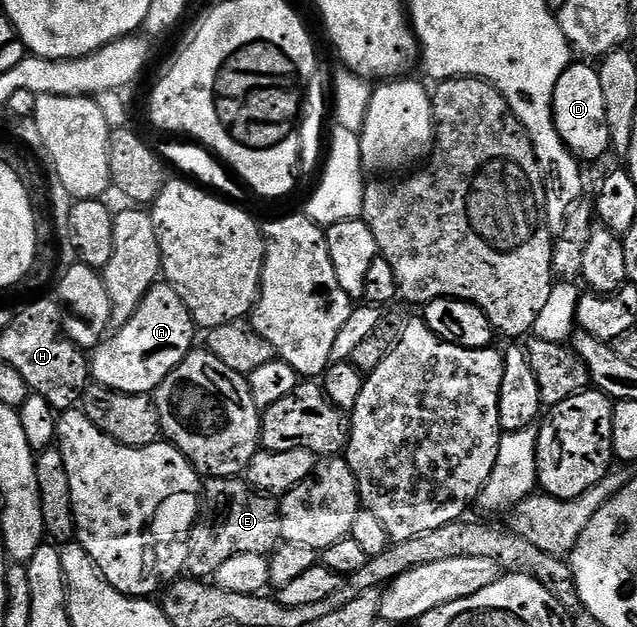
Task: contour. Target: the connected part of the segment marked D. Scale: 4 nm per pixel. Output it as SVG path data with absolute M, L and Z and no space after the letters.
M592 63L576 64L569 64L568 69L562 71L558 87L554 87L552 118L564 146L581 162L587 163L598 160L604 152L607 154L612 140L606 123L606 102L597 66Z

